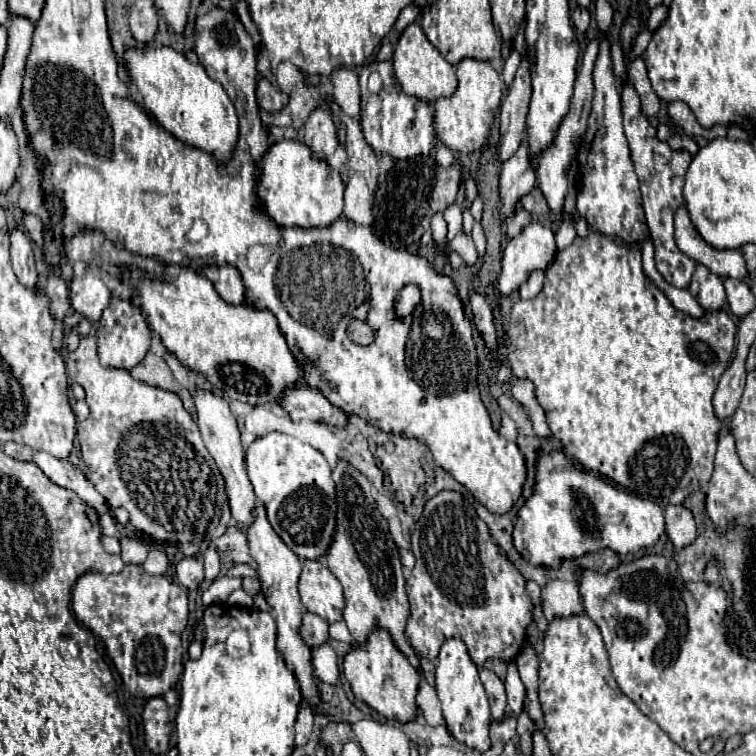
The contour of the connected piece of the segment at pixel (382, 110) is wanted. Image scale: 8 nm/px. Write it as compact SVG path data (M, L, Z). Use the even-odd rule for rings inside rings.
M374 62L360 72L360 90L362 90L362 132L366 142L372 146L376 154L388 154L396 160L406 160L412 156L426 156L432 152L436 144L434 132L434 110L430 104L406 96L402 92L400 82L394 76L392 62ZM372 72L378 72L382 78L382 88L378 94L368 90L368 78Z

